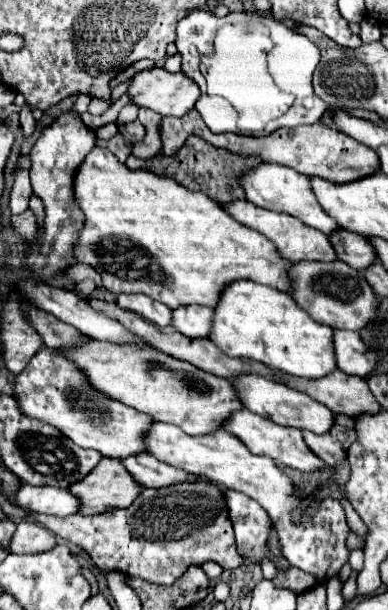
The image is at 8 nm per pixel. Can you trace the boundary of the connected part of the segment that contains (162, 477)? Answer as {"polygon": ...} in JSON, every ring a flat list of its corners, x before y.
{"polygon":[[149,453,129,455,129,457,119,459,119,461,131,473,131,477,143,487,155,487,157,489,157,487,173,485,177,481,195,481,193,475,189,475,181,469,173,469,173,467,157,461]]}

